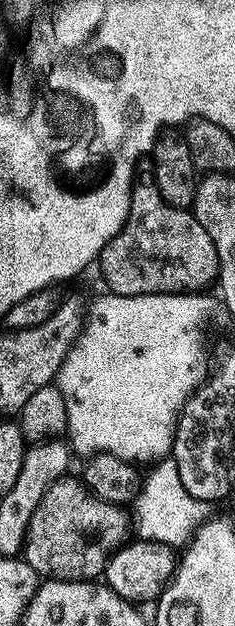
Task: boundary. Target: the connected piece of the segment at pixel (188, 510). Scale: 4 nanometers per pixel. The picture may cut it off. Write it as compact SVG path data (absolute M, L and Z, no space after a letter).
M165 458L159 461L152 470L153 472L149 476L147 473L134 501L136 516L140 519L139 539L153 540L159 544L171 544L173 546L187 545L196 529L209 519L209 501L199 500L188 493L186 486L182 486L178 466L172 459Z

